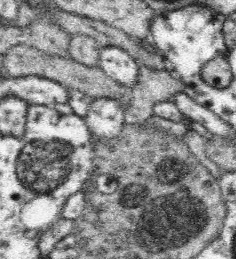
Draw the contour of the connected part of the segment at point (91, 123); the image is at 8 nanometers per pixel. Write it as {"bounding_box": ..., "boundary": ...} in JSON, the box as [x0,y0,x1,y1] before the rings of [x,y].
{"bounding_box":[84,98,124,139],"boundary":[[[93,98],[84,120],[95,139],[111,139],[123,129],[124,111],[114,98]]]}

